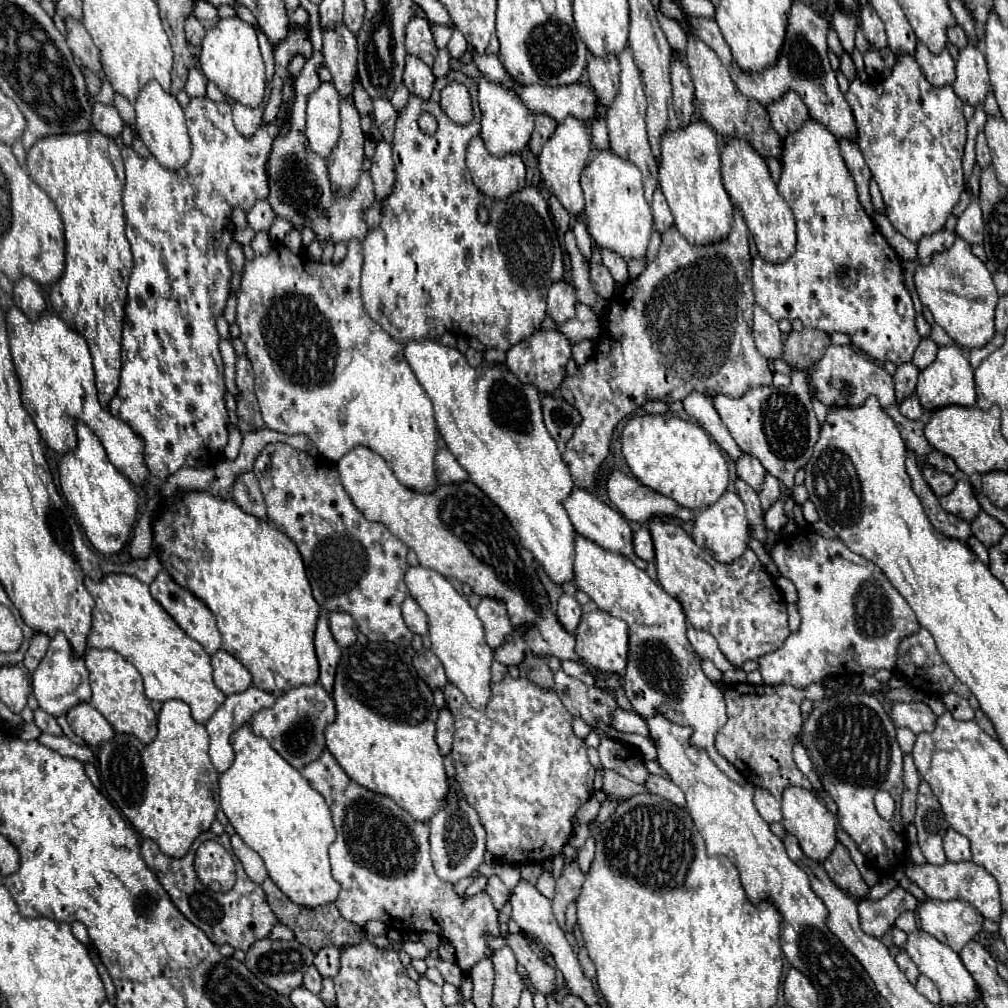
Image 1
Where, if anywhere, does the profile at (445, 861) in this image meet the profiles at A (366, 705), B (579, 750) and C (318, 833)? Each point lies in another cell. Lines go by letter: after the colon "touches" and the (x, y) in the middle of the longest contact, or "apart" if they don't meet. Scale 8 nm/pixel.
A: touches (441, 809)
B: touches (476, 813)
C: apart

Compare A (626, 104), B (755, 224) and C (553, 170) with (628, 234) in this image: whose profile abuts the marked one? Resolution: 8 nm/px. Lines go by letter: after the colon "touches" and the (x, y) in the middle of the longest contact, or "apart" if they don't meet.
A: touches (638, 169)
B: apart
C: touches (580, 184)

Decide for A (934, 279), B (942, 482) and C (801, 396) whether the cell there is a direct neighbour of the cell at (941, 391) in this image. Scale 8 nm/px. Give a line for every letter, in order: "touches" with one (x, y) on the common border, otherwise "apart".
A: touches (961, 347)
B: apart
C: apart

